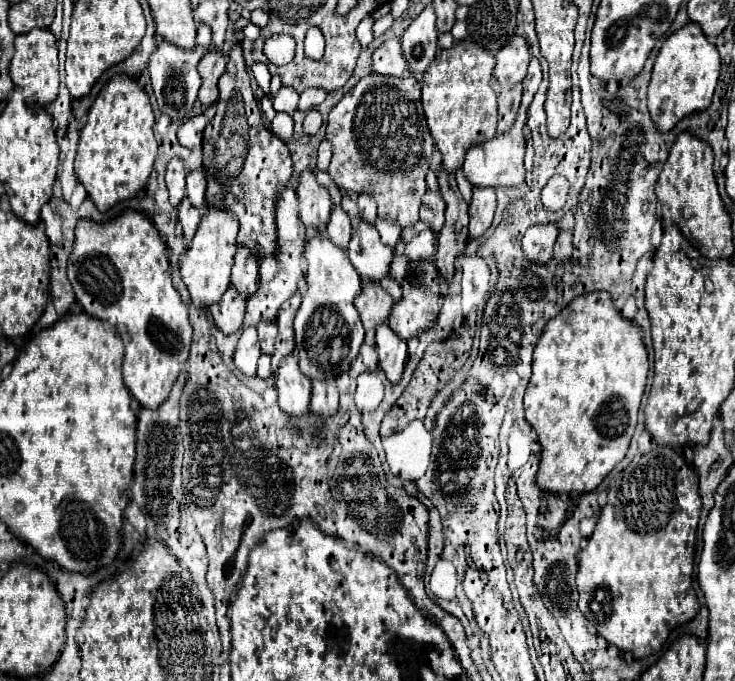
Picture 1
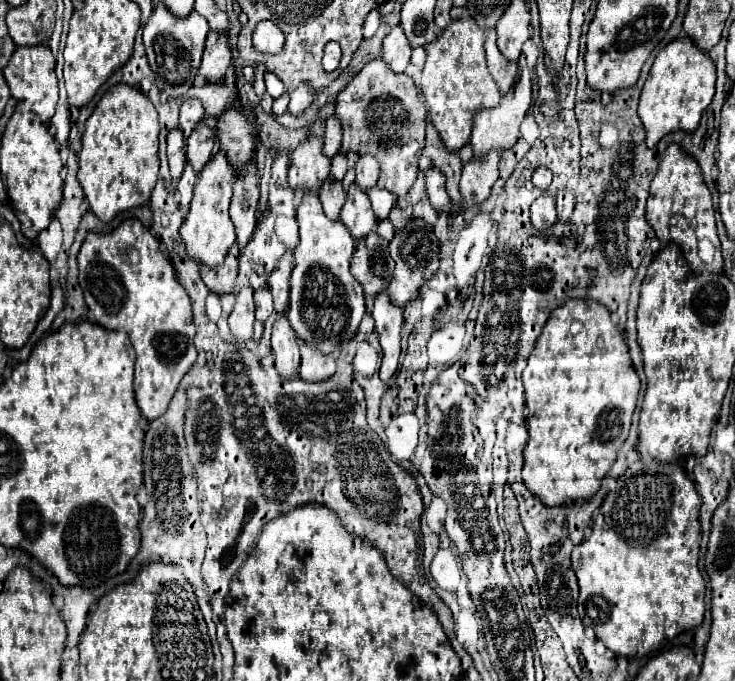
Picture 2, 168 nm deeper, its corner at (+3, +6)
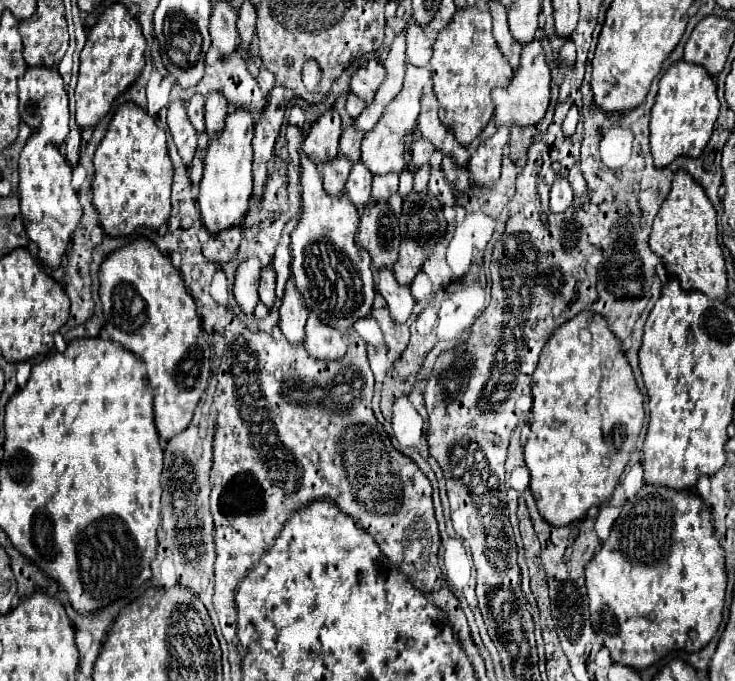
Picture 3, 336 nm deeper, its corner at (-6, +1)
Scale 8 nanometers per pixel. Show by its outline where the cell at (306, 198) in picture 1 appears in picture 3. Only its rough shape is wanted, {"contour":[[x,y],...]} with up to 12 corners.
{"contour":[[327,110],[303,140],[309,158],[337,156],[339,112]]}

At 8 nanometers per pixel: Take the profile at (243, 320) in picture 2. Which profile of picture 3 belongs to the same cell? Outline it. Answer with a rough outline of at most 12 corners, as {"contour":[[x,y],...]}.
{"contour":[[243,260],[235,270],[233,294],[247,316],[259,302],[261,264]]}

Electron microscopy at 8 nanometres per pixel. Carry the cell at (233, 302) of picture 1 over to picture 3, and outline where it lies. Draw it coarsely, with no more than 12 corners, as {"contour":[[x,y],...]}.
{"contour":[[201,228],[203,256],[217,266],[235,260],[241,230],[211,236]]}

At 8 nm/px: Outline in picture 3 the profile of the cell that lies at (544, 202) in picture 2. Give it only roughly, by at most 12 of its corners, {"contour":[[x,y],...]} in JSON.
{"contour":[[567,178],[551,186],[551,212],[565,212],[573,202]]}

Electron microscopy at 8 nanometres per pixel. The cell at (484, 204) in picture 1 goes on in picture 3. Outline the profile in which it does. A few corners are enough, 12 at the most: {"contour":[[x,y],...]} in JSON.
{"contour":[[509,128],[483,140],[469,160],[477,186],[493,186],[501,174]]}

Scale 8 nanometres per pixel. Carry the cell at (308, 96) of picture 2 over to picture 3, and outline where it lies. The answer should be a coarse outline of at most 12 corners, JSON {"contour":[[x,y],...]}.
{"contour":[[287,126],[287,150],[293,164],[299,164],[301,130]]}

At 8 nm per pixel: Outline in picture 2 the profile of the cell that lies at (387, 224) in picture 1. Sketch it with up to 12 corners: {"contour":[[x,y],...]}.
{"contour":[[386,189],[366,191],[372,211],[380,221],[388,219],[394,199]]}

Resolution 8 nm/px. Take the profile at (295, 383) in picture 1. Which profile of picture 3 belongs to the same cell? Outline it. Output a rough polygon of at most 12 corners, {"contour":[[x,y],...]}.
{"contour":[[289,280],[279,306],[279,328],[291,344],[305,338],[307,304]]}

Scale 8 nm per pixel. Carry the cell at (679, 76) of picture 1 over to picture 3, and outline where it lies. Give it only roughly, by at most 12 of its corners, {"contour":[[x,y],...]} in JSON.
{"contour":[[673,64],[651,110],[657,168],[699,158],[719,116],[715,80]]}

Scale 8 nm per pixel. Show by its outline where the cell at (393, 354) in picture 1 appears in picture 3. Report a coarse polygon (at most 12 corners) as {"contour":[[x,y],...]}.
{"contour":[[391,268],[379,270],[377,292],[391,318],[403,324],[415,298],[395,280]]}

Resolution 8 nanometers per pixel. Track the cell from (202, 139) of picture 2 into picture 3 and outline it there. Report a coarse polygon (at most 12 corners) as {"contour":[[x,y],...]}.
{"contour":[[211,92],[205,104],[205,126],[209,138],[223,128],[227,100]]}

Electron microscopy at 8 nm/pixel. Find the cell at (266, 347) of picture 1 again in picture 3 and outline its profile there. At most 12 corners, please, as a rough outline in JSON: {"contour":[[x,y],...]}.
{"contour":[[261,268],[259,300],[275,302],[275,270]]}

